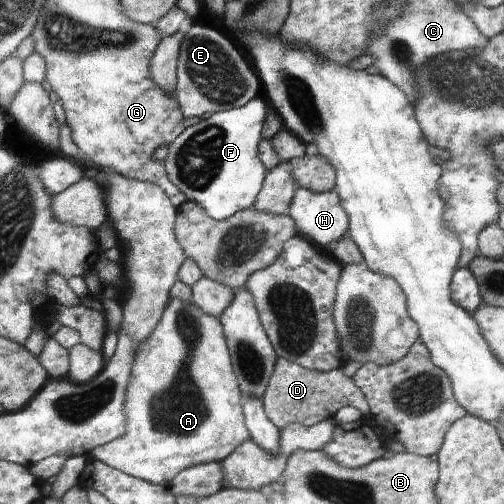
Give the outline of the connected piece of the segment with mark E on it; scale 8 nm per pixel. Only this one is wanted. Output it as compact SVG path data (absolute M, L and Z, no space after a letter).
M190 23L186 26L184 40L180 43L177 62L176 97L184 118L214 114L218 111L244 106L258 95L262 82L248 66L236 44L230 41L219 29L218 25L201 25Z

